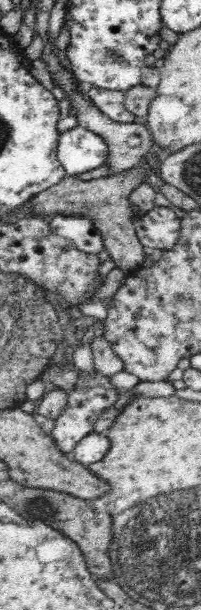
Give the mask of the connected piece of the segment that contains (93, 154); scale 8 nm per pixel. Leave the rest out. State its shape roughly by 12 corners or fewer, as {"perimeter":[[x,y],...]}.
{"perimeter":[[76,126],[60,134],[66,176],[106,165],[108,143]]}

